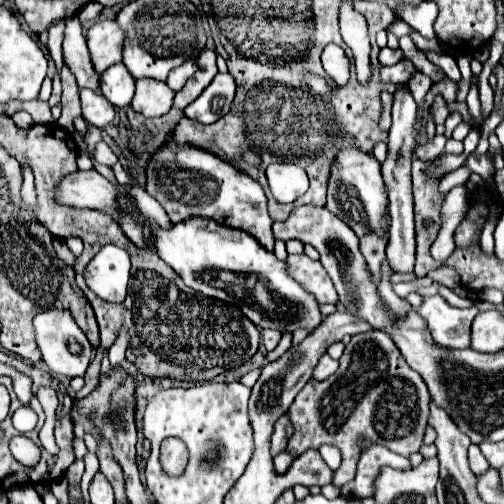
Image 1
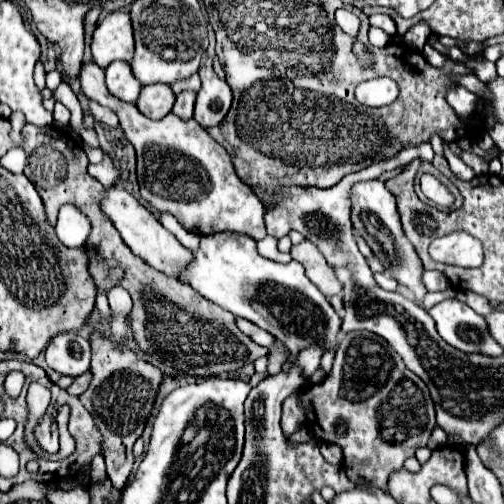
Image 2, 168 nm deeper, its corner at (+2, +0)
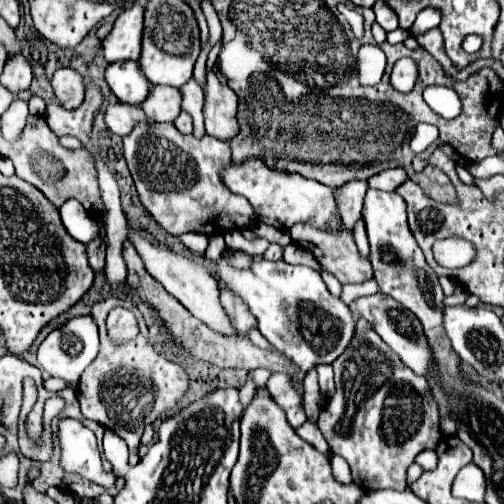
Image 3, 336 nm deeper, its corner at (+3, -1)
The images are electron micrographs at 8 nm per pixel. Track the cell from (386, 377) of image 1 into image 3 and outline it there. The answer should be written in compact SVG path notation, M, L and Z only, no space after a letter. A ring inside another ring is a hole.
M364 319L356 321L356 333L348 345L348 349L332 363L336 391L326 401L318 417L318 429L328 441L332 453L342 455L350 469L352 479L362 489L396 489L404 491L406 485L406 469L414 461L414 457L424 449L436 449L440 441L440 413L438 405L428 389L428 381L424 377L412 373L400 357L388 349L388 345L370 329Z

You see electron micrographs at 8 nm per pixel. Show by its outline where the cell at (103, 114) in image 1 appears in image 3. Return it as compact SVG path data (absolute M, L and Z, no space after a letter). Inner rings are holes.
M116 103L116 105L108 105L106 113L104 113L104 123L108 125L108 129L116 135L128 135L132 131L132 127L140 121L148 121L148 117L144 115L144 111L138 105L124 105L124 103Z

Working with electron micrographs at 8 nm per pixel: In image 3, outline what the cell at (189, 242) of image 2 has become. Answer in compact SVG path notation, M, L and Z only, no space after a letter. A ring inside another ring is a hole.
M184 233L178 237L178 241L182 243L184 249L188 249L190 253L196 253L196 255L204 255L206 247L208 247L208 237L202 233Z

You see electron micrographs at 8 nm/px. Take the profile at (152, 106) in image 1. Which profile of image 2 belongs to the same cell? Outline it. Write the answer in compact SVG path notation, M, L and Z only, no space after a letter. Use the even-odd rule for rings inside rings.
M165 84L143 86L139 100L137 100L137 108L149 118L167 116L171 112L173 104L175 104L175 94L173 94L171 86L165 86Z

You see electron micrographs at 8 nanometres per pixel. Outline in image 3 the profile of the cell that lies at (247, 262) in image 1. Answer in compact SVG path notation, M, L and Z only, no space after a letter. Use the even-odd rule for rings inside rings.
M226 255L210 261L220 289L228 289L240 297L248 311L258 321L258 331L286 355L300 373L312 369L312 365L332 363L350 343L354 335L352 313L346 303L330 295L320 273L304 265L288 265L284 261L254 259L252 269L236 269Z

